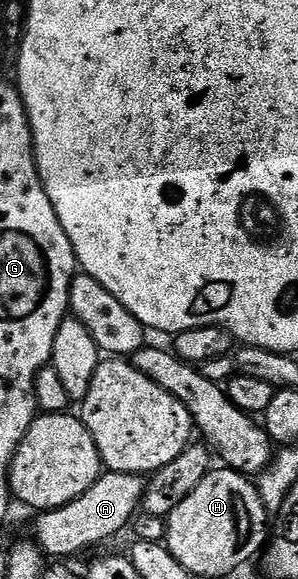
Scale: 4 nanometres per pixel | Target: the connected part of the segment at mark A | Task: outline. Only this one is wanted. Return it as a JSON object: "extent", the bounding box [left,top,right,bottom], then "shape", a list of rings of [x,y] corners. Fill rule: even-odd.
{"extent":[34,472,145,560],"shape":[[[103,472],[95,483],[77,500],[65,504],[56,510],[38,515],[35,522],[34,541],[44,555],[55,560],[71,560],[74,554],[87,550],[90,546],[99,546],[110,540],[114,534],[132,525],[137,511],[143,505],[145,482],[138,474],[125,472]]]}

